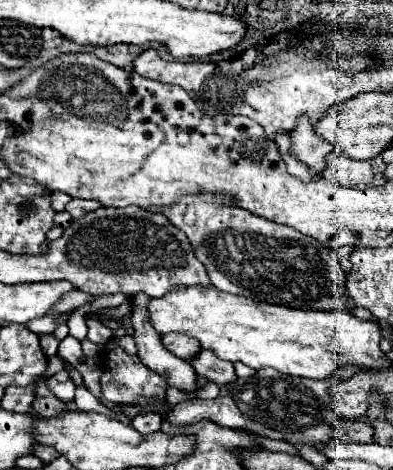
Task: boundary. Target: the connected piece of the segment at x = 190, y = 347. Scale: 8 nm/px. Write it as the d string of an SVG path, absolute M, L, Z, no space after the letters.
M181 333L162 335L162 343L168 347L168 351L172 351L174 355L178 355L186 361L194 359L194 355L198 355L198 351L200 351L200 347L194 339L190 339L190 337Z

